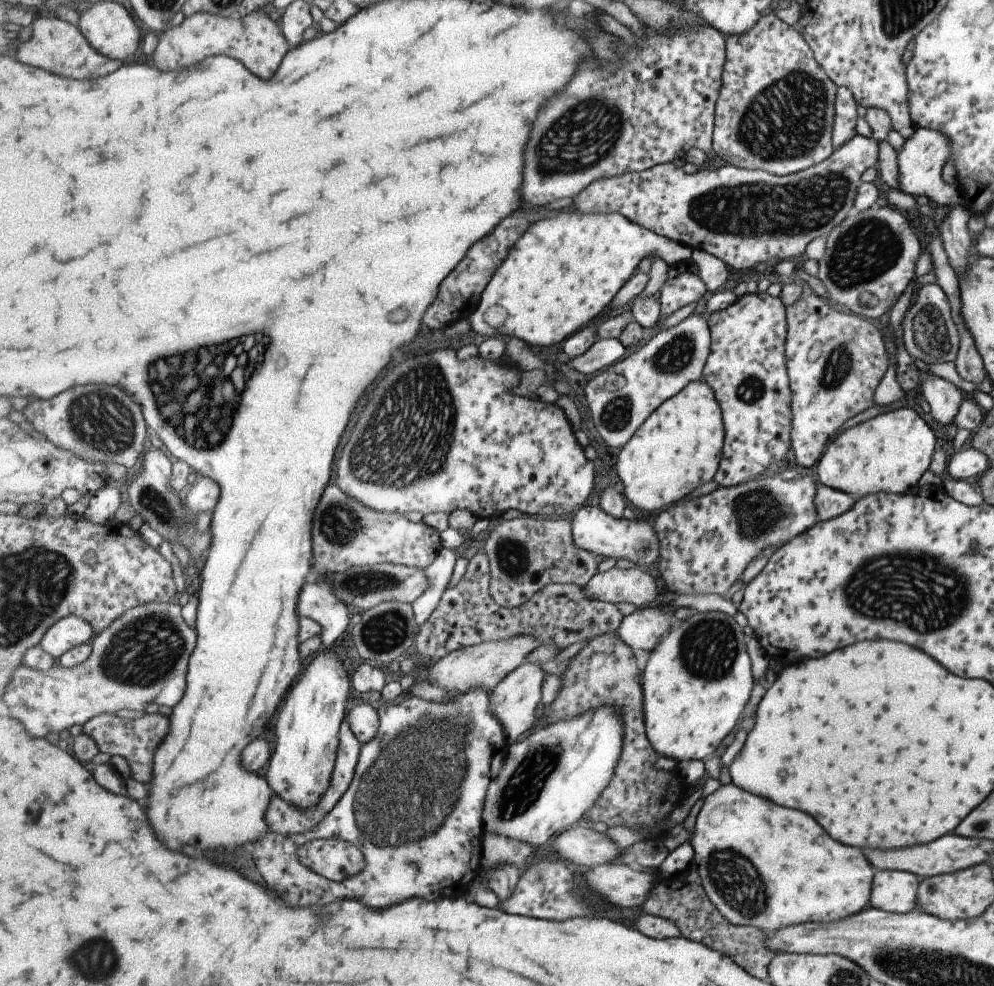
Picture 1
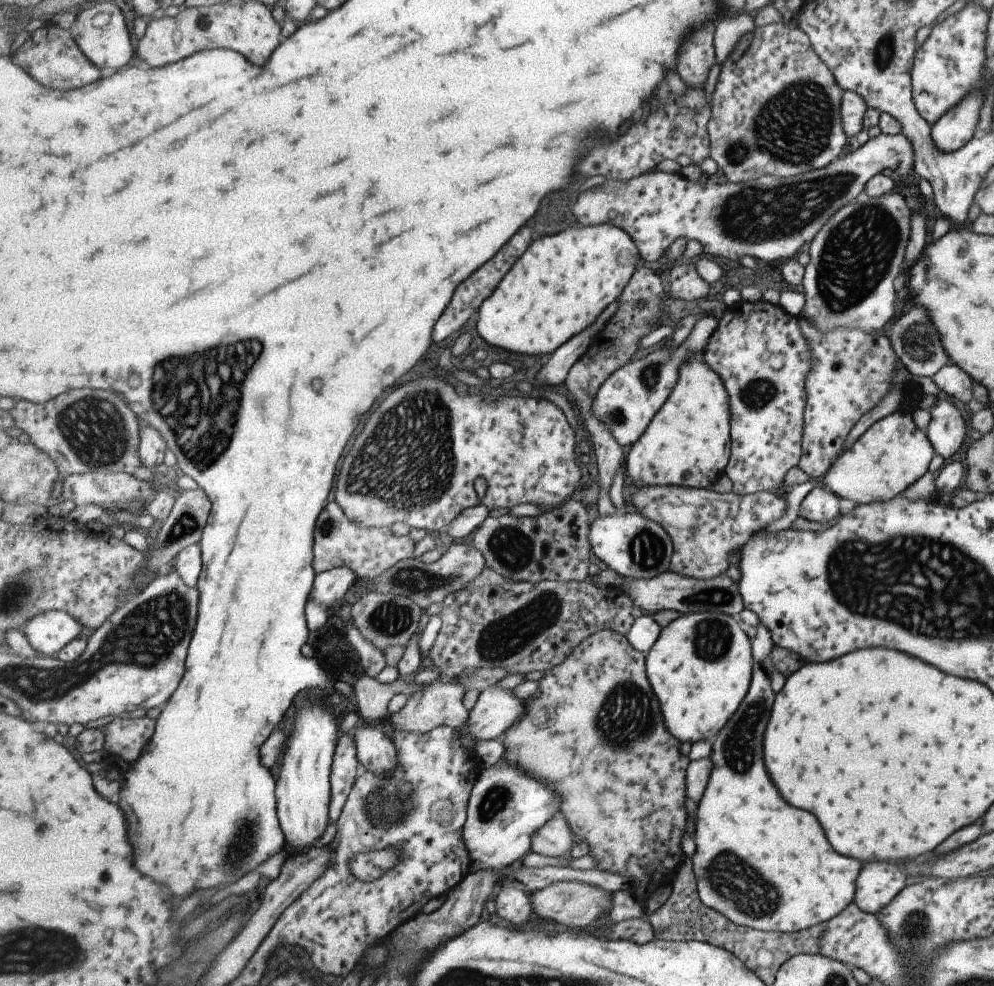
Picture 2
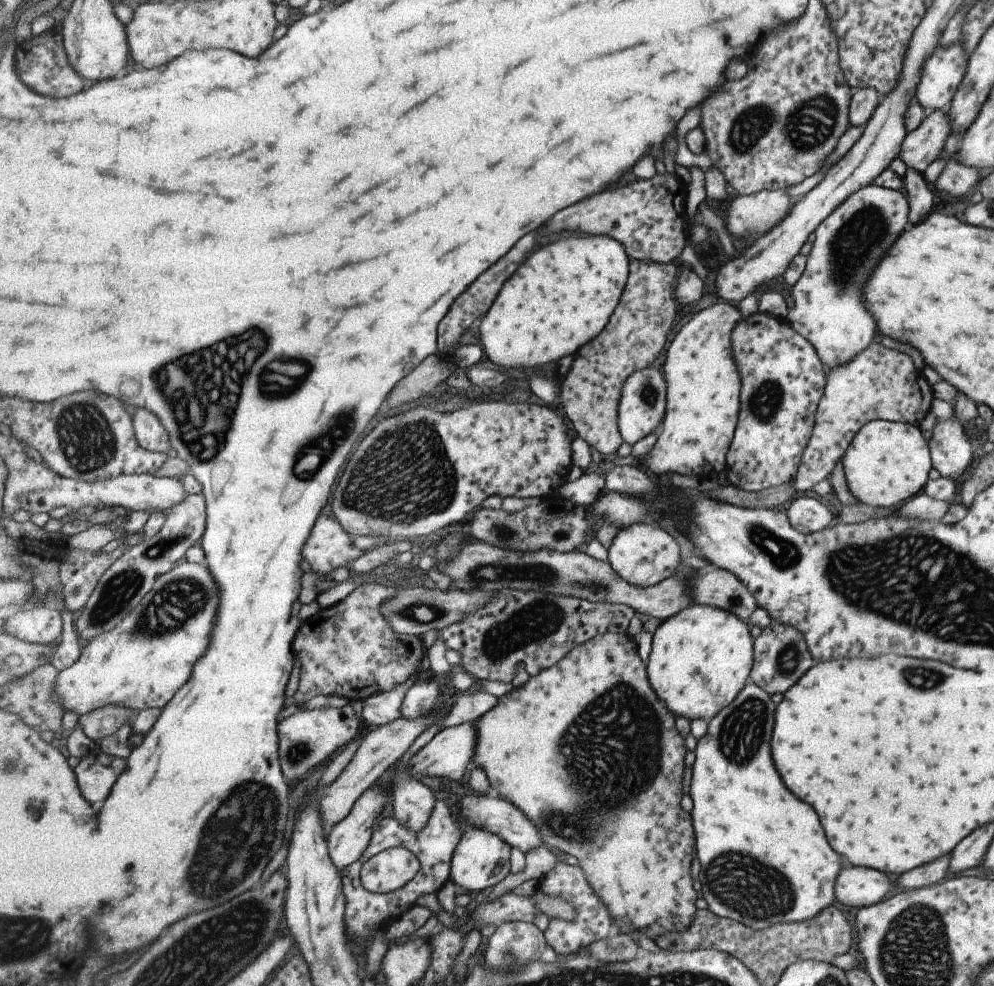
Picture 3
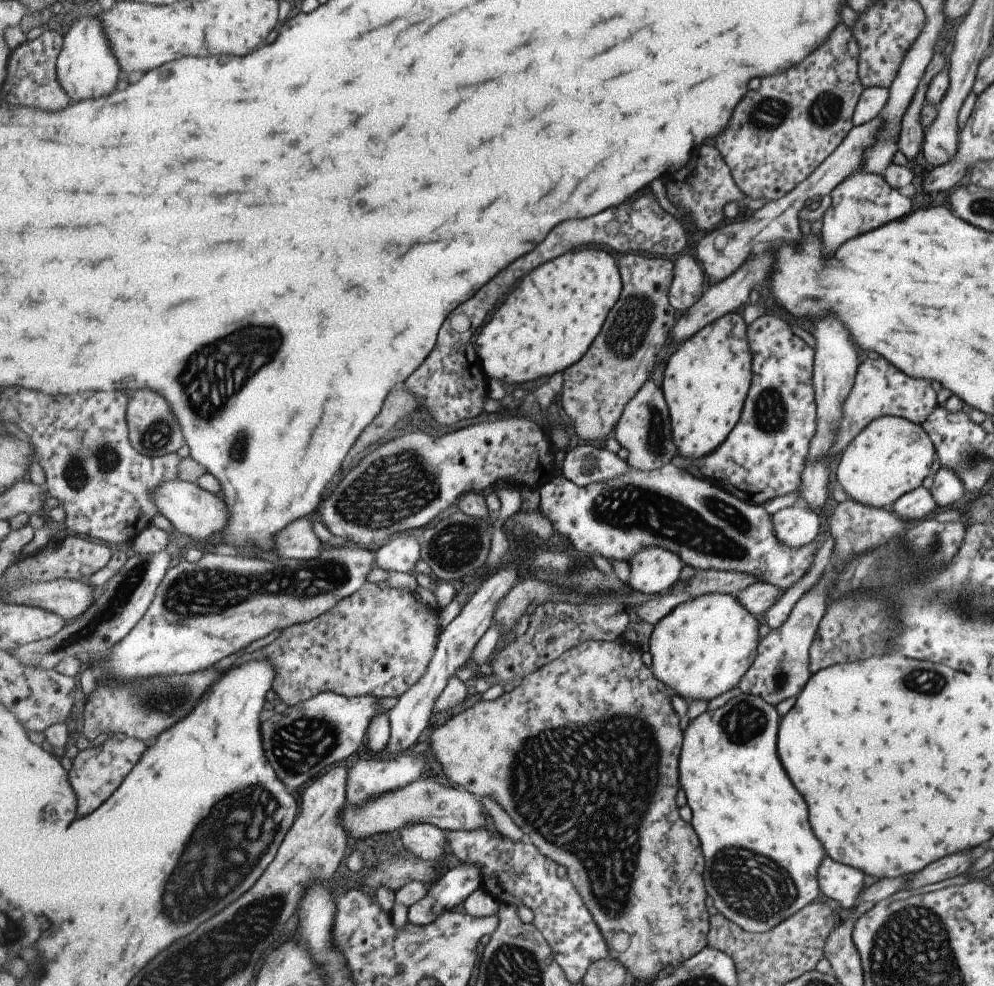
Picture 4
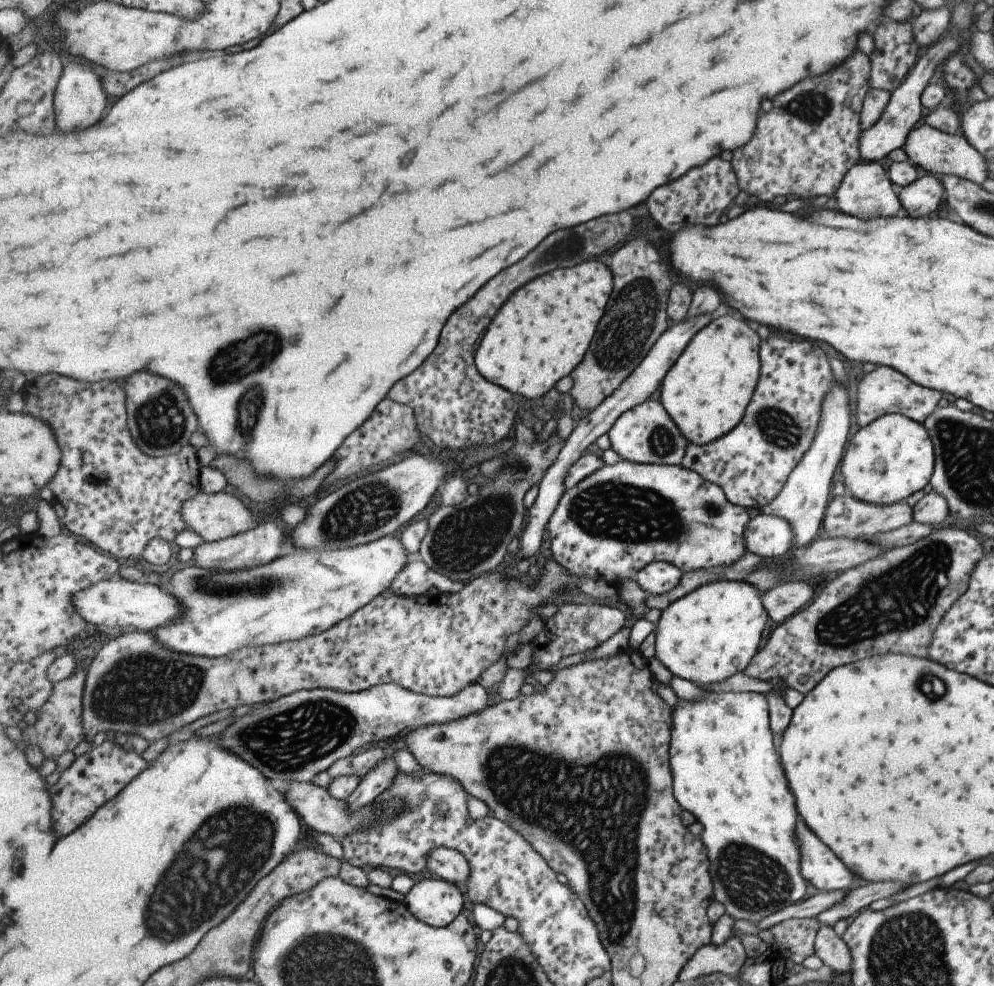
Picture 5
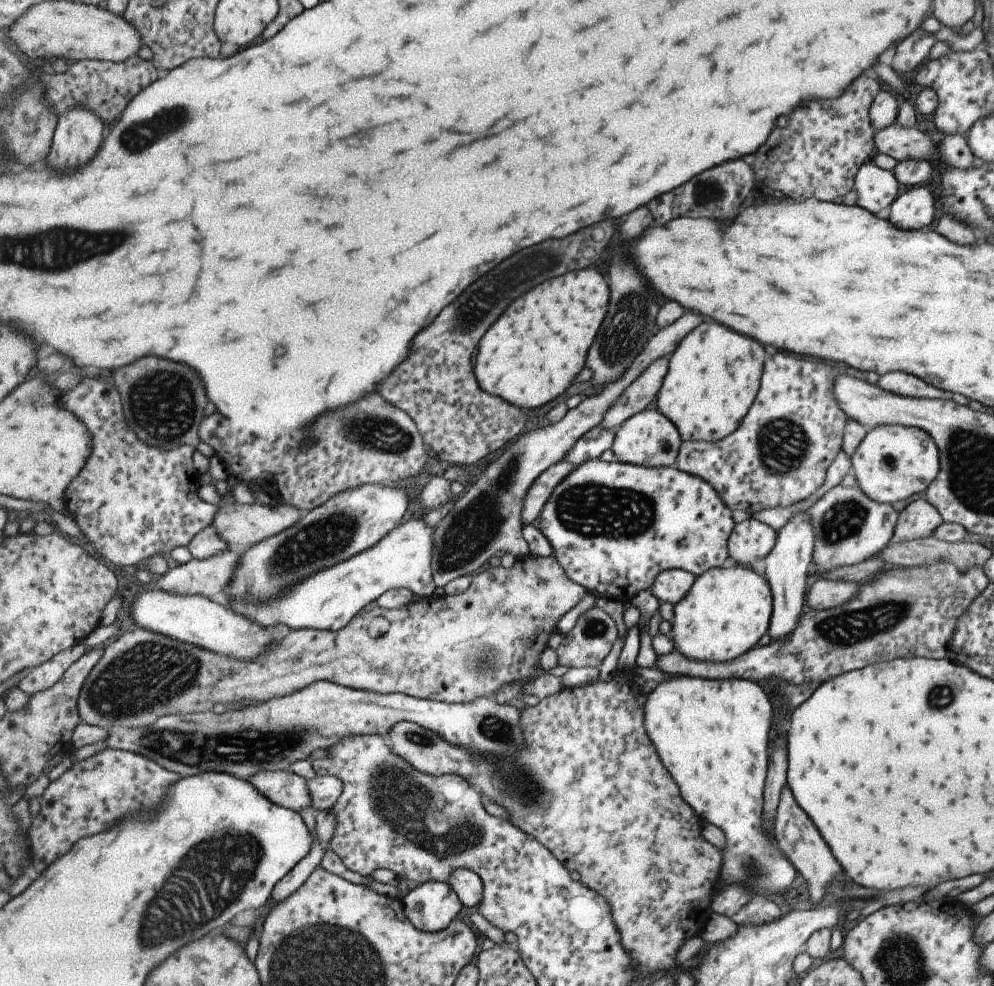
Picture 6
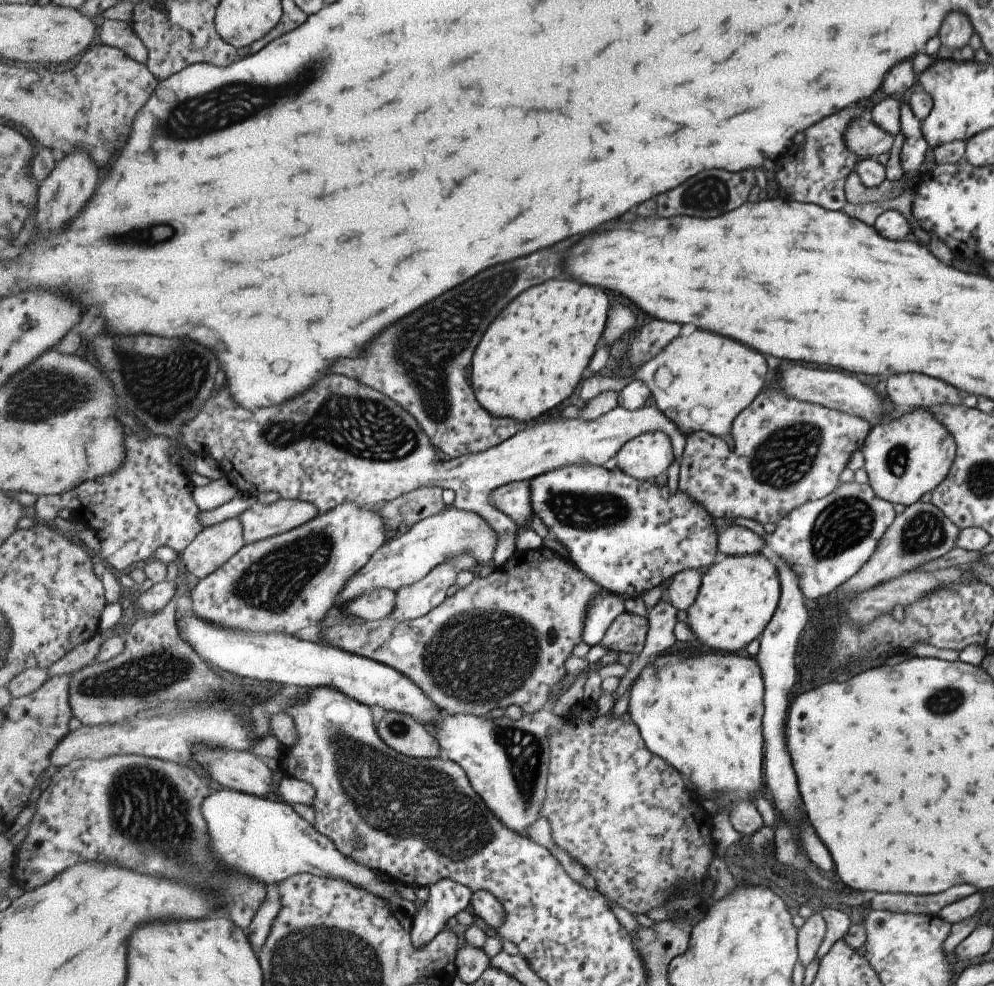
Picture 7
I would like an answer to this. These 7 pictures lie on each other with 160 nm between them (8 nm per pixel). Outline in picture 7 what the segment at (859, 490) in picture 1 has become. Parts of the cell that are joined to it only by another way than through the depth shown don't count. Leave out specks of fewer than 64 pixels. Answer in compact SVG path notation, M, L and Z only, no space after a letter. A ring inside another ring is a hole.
M910 408L897 420L890 420L870 428L860 451L863 454L861 468L867 474L867 484L869 484L873 494L891 504L902 504L904 507L908 507L918 502L925 492L930 492L936 488L937 484L940 484L941 480L947 476L949 466L951 466L953 456L955 456L955 444L950 436L947 436L945 428L941 424L937 424L937 420L933 420L925 410Z

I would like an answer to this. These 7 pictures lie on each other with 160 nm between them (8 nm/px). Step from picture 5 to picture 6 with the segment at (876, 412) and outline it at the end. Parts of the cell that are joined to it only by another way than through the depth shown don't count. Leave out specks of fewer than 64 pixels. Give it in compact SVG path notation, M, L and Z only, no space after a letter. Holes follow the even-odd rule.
M889 372L885 376L880 376L875 386L893 395L909 398L936 399L943 394L939 388L933 388L923 380L909 376L905 372Z

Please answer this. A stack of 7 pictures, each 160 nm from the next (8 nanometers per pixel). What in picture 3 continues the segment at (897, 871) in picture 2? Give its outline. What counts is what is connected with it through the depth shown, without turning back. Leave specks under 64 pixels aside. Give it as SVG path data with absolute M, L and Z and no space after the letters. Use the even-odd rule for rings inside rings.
M845 864L833 885L834 899L847 908L860 909L878 903L889 887L882 872Z

